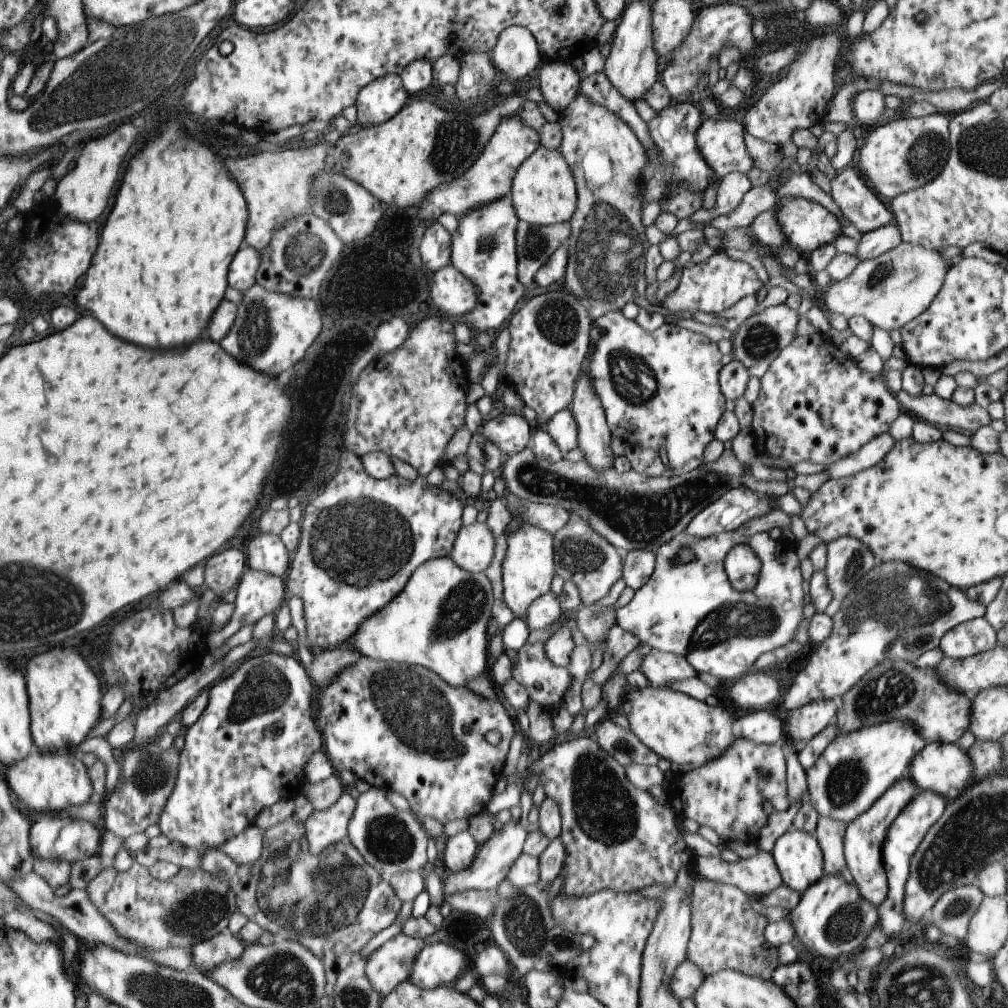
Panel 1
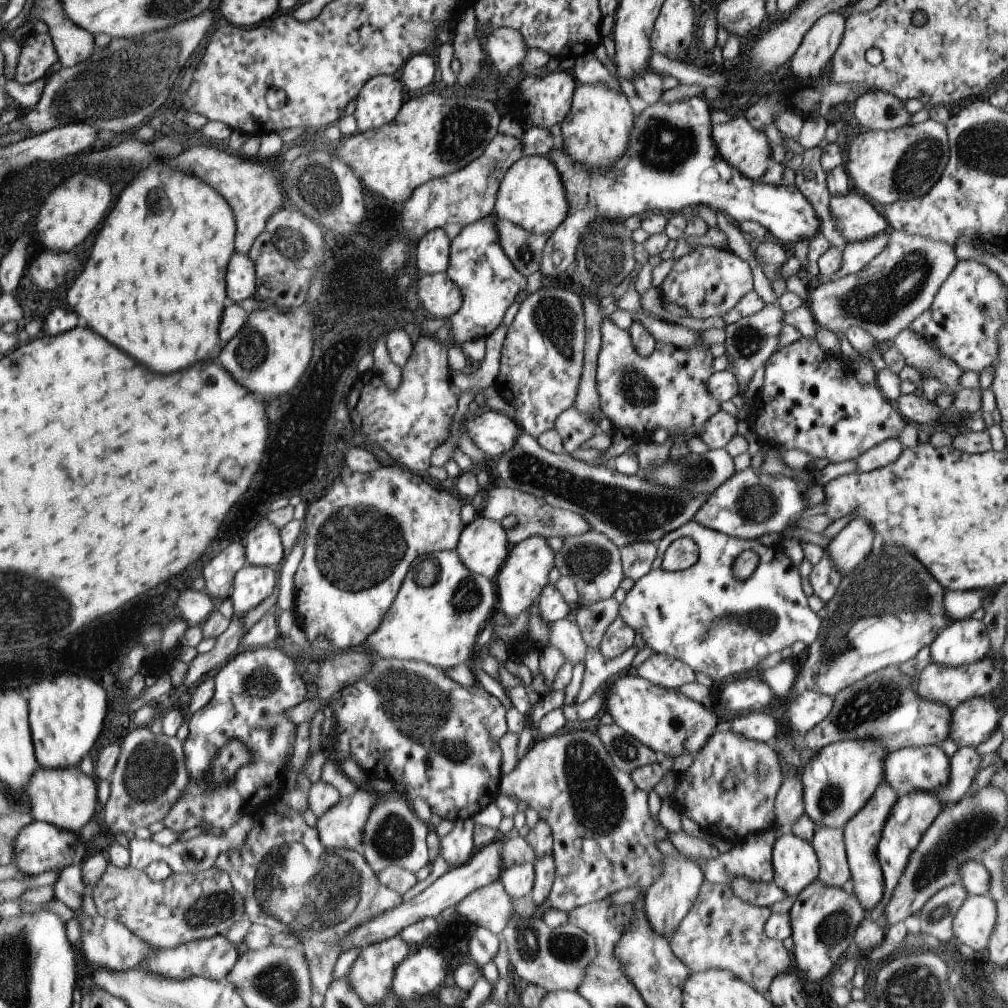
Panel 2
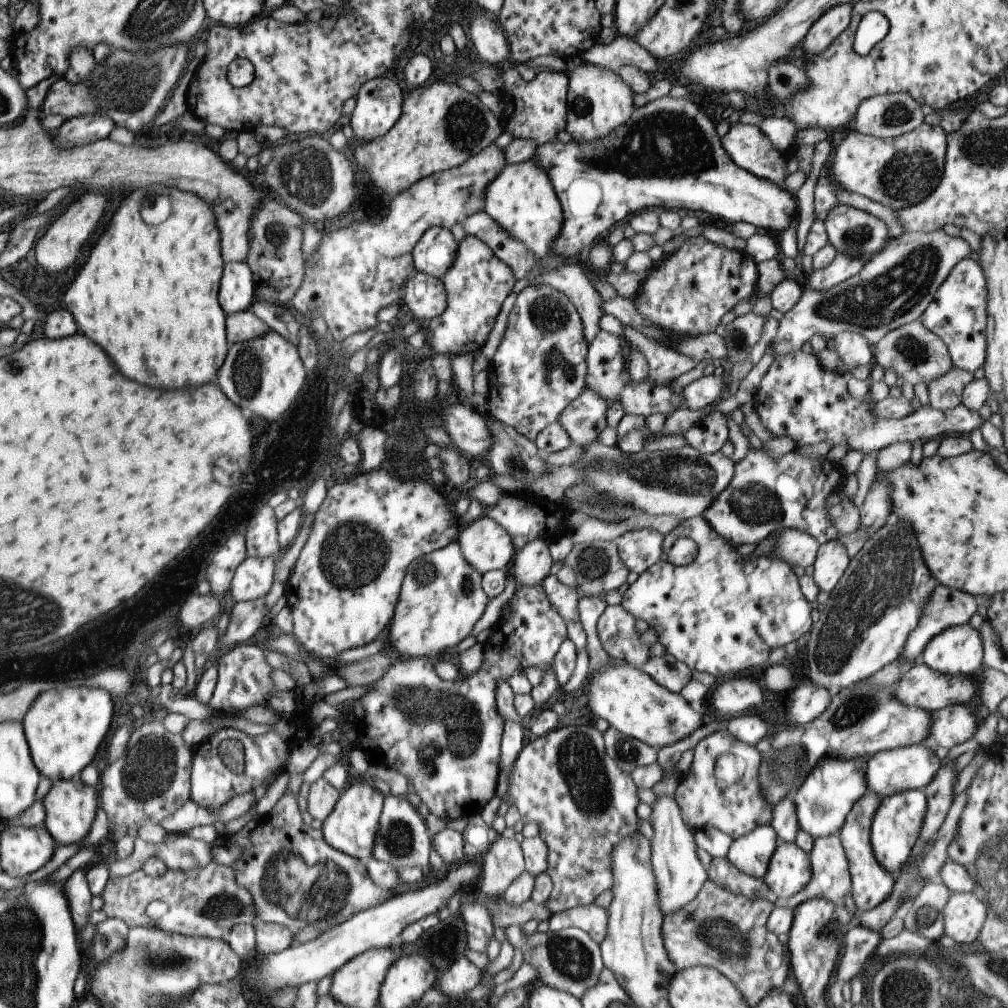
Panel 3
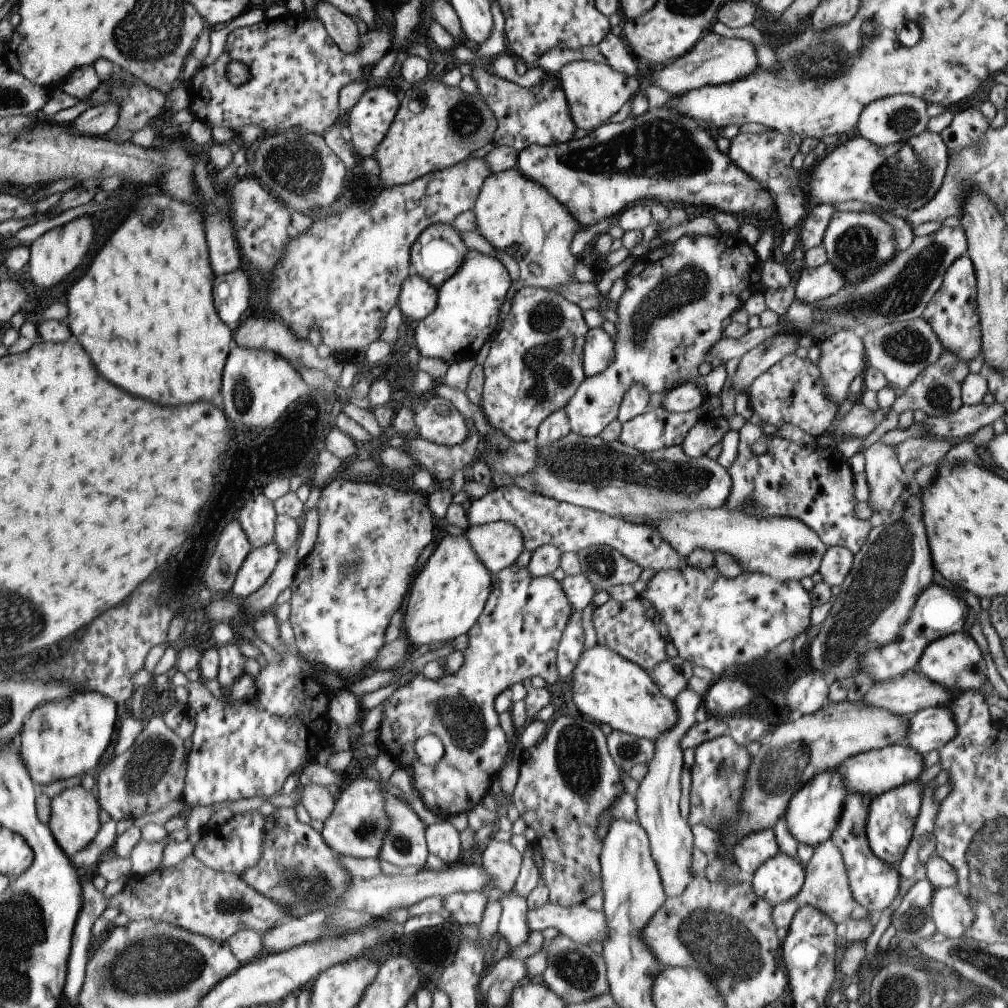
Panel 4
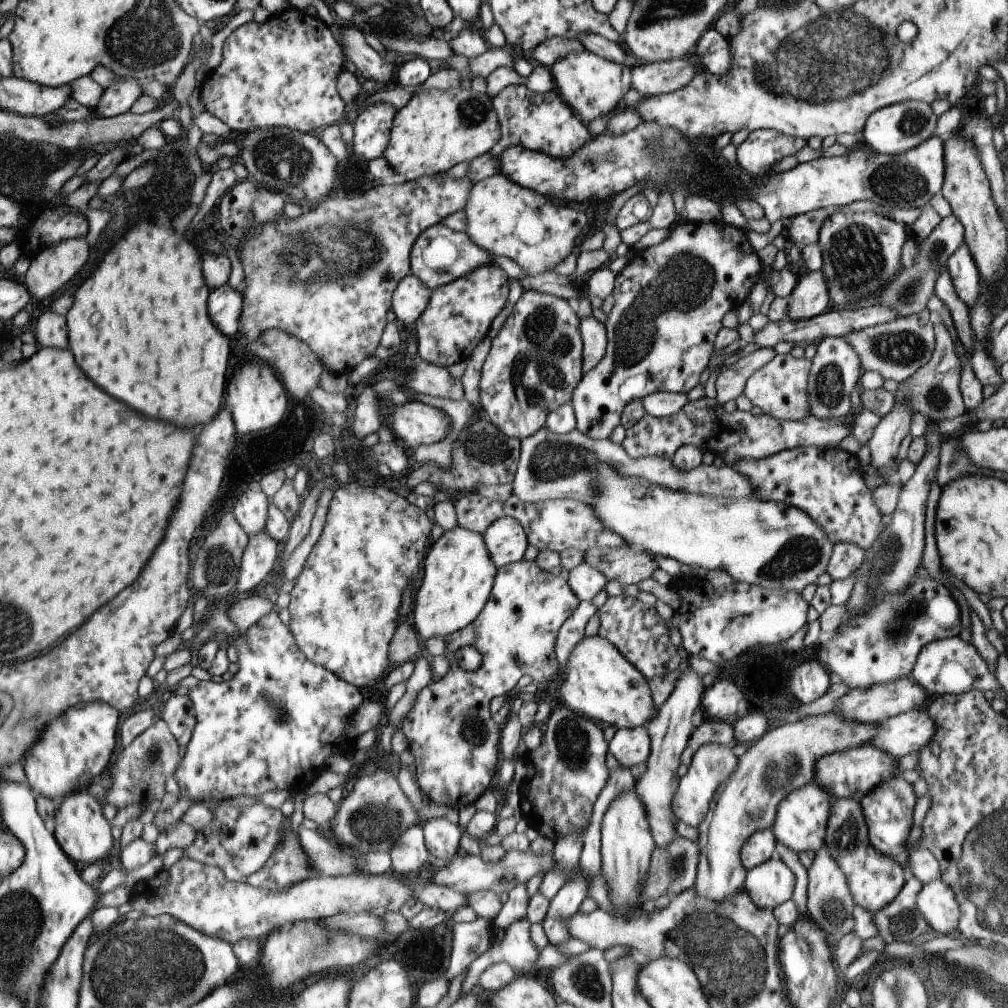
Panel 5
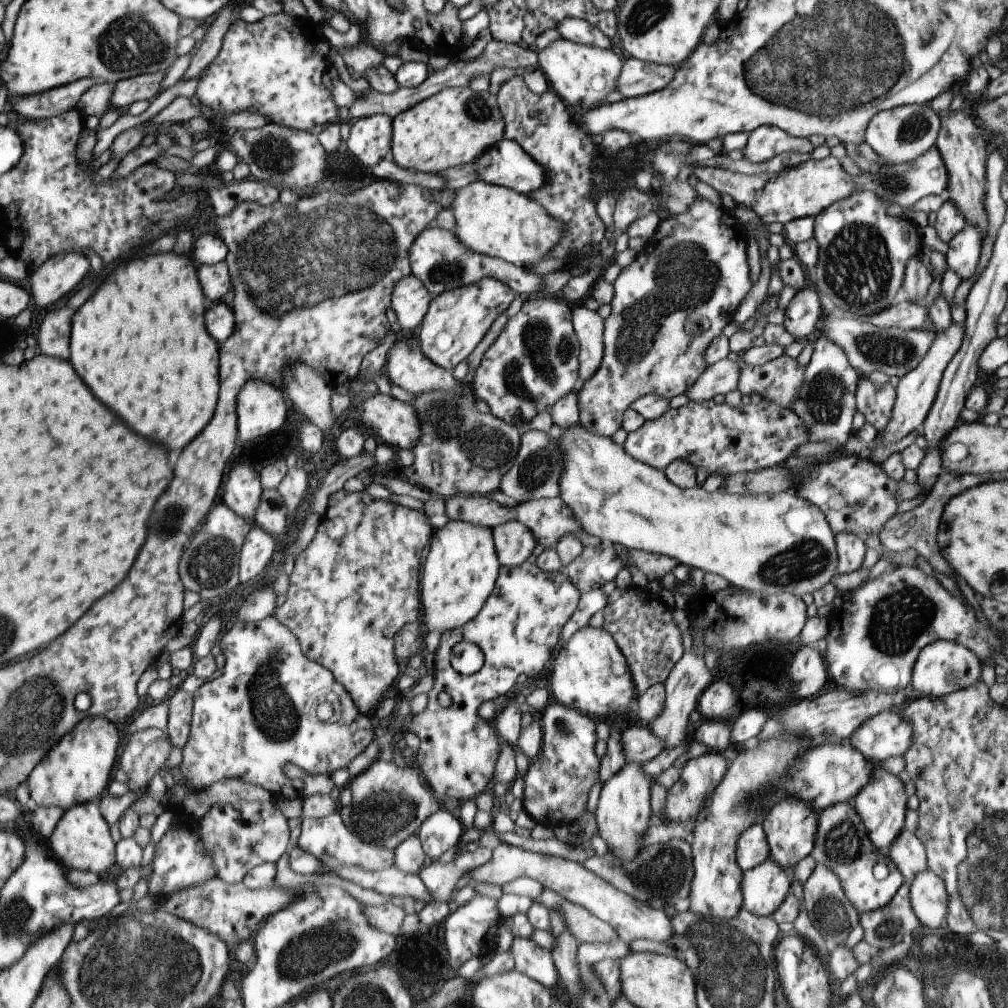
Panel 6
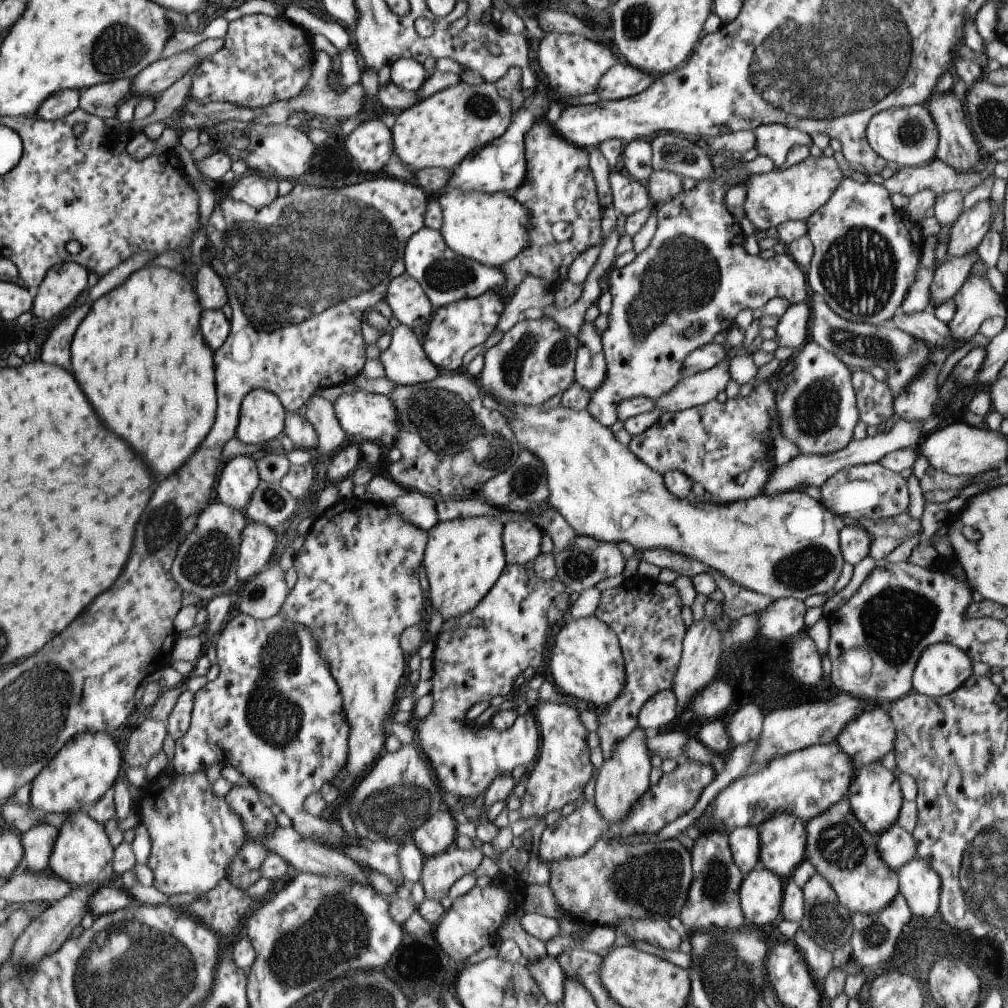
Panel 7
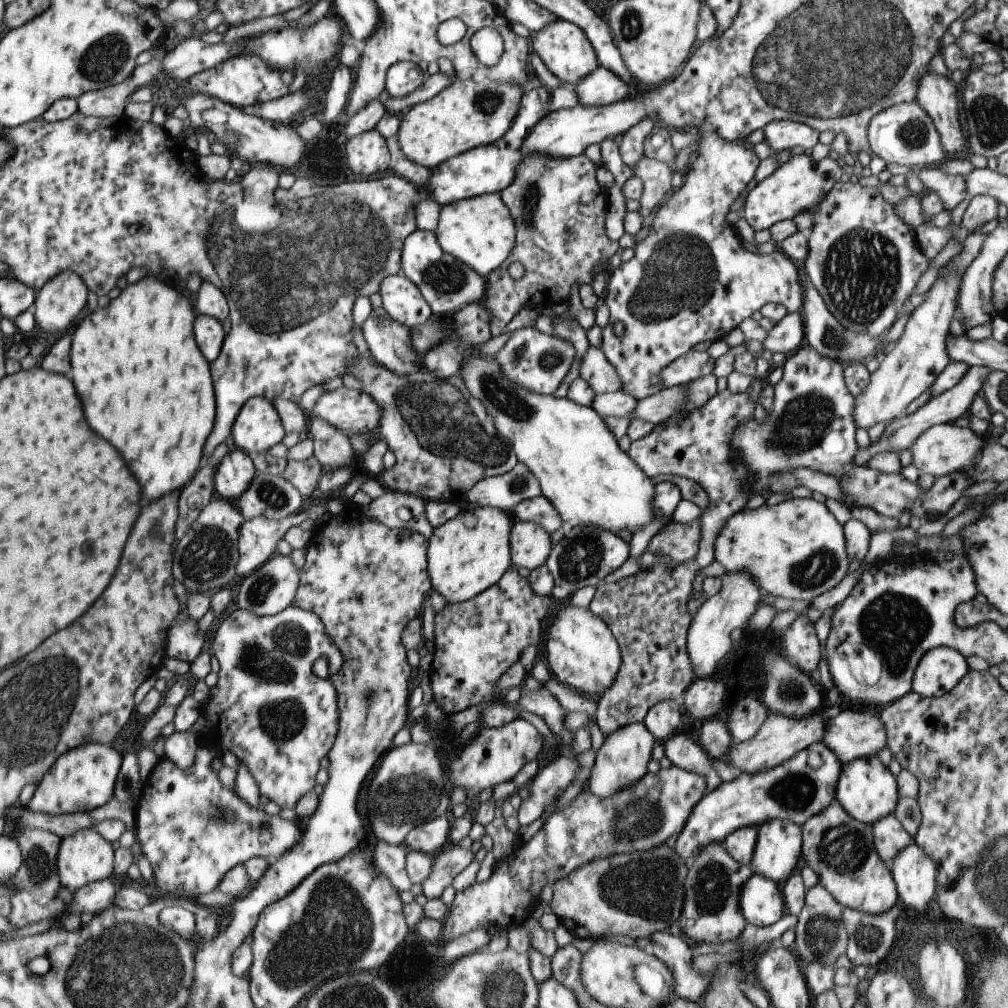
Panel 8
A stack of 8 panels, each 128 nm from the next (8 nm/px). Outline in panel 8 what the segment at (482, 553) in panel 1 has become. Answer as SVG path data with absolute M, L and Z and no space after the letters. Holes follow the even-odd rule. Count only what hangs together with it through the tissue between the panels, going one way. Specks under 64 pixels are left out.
M515 519L511 524L509 543L512 565L530 571L546 564L553 547L550 534L542 526Z

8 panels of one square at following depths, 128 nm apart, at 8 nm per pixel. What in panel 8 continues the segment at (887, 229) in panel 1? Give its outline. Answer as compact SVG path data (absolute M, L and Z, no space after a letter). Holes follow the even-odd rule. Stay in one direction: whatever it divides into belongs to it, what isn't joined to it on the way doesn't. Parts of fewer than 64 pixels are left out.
M791 312L775 323L763 340L763 348L770 352L788 354L799 348L805 340L803 318L800 312Z

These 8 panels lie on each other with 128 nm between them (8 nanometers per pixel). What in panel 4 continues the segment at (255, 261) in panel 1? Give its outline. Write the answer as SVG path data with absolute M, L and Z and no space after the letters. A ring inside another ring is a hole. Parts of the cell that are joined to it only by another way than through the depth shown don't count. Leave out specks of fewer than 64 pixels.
M243 269L234 270L226 276L218 276L214 282L214 304L218 316L236 330L240 320L250 308L250 280Z

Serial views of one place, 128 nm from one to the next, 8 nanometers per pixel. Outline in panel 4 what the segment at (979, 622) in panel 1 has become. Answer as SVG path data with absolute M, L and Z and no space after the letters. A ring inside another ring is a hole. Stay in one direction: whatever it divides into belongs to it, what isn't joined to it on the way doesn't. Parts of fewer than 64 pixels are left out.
M962 630L932 642L924 650L917 668L930 682L944 686L955 695L969 689L980 690L988 680L986 662L980 648L972 636Z

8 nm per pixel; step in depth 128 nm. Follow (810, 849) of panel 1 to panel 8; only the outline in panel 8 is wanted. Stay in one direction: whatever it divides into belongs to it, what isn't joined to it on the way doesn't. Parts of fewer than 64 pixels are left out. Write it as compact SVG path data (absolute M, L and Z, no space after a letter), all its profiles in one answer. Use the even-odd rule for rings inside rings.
M752 873L740 893L740 910L745 921L765 927L784 916L784 897L781 885L758 873Z

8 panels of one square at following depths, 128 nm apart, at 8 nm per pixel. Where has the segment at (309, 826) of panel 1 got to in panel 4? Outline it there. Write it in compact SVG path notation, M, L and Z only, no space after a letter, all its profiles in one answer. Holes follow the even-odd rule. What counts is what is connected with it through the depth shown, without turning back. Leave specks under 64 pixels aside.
M356 778L348 788L336 795L332 816L324 822L321 836L326 845L341 856L353 858L379 858L384 838L390 830L390 816L386 811L384 786L374 778Z

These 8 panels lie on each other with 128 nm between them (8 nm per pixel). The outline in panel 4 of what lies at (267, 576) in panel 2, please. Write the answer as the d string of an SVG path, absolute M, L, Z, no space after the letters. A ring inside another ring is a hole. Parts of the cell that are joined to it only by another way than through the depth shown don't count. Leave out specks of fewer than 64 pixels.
M275 542L254 548L238 570L231 592L239 599L248 598L257 592L274 573L281 553Z

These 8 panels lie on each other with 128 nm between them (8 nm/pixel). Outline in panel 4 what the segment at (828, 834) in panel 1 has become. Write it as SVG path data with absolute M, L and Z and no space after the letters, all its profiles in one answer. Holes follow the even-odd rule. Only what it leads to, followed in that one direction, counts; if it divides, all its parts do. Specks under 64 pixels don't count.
M829 839L823 844L813 848L813 856L805 868L806 877L804 885L798 895L795 897L798 906L814 906L818 908L822 914L826 914L836 926L839 924L847 924L850 914L857 906L854 901L852 890L850 888L846 866L842 860L840 850L836 848L836 844Z

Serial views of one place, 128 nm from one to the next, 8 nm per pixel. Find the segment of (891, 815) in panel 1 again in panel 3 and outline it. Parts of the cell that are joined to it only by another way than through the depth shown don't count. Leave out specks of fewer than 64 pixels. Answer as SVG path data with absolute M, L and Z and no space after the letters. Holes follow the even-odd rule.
M948 762L946 766L941 766L936 776L931 781L928 794L929 800L926 802L926 815L924 816L924 822L922 822L922 830L920 830L920 836L912 848L912 853L908 861L900 868L900 871L893 876L884 870L882 866L876 861L874 852L872 850L872 844L870 844L870 826L872 826L872 820L876 816L876 810L880 806L881 798L878 794L874 794L872 791L867 791L854 806L852 810L846 814L846 820L840 828L840 842L846 858L848 860L849 874L851 877L851 893L856 901L857 912L867 912L868 910L877 908L882 902L886 902L890 898L890 894L894 892L896 888L896 878L902 876L904 870L910 868L910 864L923 860L927 849L934 843L938 834L939 828L942 826L948 816L948 811L954 801L954 784L958 780L959 772L956 772L956 766L954 762Z

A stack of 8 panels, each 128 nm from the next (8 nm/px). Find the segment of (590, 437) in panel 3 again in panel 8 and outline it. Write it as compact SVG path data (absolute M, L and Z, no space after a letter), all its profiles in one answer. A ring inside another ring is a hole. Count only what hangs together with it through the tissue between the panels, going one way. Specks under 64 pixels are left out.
M704 123L701 127L697 127L700 133L700 138L698 143L698 146L700 146L700 150L697 150L695 154L692 155L690 159L690 164L687 168L685 175L685 183L684 185L675 193L672 193L667 200L664 200L663 203L661 204L661 207L657 210L657 213L655 214L655 218L653 220L653 223L651 225L651 231L649 236L642 240L636 248L635 248L635 256L632 257L628 262L622 263L621 265L618 266L612 272L612 275L610 276L610 282L608 282L608 293L605 294L603 297L604 302L608 305L609 308L609 323L607 324L606 327L603 328L603 339L601 343L601 349L602 352L606 355L606 358L608 359L608 362L614 366L616 369L616 372L618 373L619 380L621 381L621 390L624 391L625 393L631 394L632 396L635 396L637 399L645 399L646 397L652 396L653 394L656 394L657 392L660 392L664 388L663 386L663 380L661 379L661 372L666 368L673 360L676 360L679 356L682 356L684 353L688 351L692 351L692 348L698 344L698 342L704 342L704 340L711 340L714 342L715 340L718 340L720 338L724 338L731 330L734 330L734 328L738 327L739 324L754 312L756 310L761 310L761 308L765 304L777 304L777 305L782 305L783 307L787 308L787 312L800 312L801 308L803 307L803 302L804 302L804 295L803 295L803 286L801 280L798 279L798 270L796 269L796 266L794 265L794 262L792 262L791 258L788 258L788 255L784 254L782 250L778 249L777 251L770 253L770 254L755 254L754 252L750 252L750 250L747 250L743 245L742 245L742 238L740 237L740 234L738 234L738 230L735 228L735 226L730 226L727 223L727 214L730 212L730 206L734 204L734 201L738 198L738 195L740 192L745 190L747 184L754 178L754 173L756 172L756 168L758 168L758 165L760 164L760 159L758 159L758 156L753 151L753 147L750 147L746 145L744 142L736 142L736 143L731 143L730 141L724 140L722 137L718 136L718 133L715 131L715 128L708 123Z

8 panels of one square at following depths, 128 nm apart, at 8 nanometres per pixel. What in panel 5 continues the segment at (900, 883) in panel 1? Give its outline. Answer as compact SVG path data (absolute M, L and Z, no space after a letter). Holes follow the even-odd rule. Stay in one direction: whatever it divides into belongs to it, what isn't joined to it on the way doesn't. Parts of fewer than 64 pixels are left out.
M900 774L884 781L861 798L860 802L869 832L870 844L880 854L895 858L899 862L903 859L913 827L912 811L916 804L916 798L914 788Z

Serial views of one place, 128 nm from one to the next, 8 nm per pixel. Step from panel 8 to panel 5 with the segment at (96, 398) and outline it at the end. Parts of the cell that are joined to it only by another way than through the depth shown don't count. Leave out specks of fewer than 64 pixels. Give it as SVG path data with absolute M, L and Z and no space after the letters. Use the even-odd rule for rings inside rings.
M156 210L156 220L154 224L148 224L146 218L141 218L140 222L130 228L120 240L118 246L114 244L112 250L102 258L102 262L98 264L98 268L92 272L92 276L76 290L73 295L74 306L68 312L68 334L70 334L70 350L76 356L78 366L86 372L86 376L96 382L98 386L102 386L102 390L106 390L110 396L122 400L122 402L130 402L132 410L138 410L150 418L158 418L158 420L168 420L174 422L178 426L200 426L206 424L212 416L216 416L216 412L222 408L222 398L224 398L224 390L226 390L228 375L231 372L231 366L228 363L232 348L230 343L232 338L224 336L220 330L216 330L216 326L212 324L210 316L208 316L208 286L206 280L202 276L202 260L200 260L200 252L188 246L188 240L174 232L170 218L165 210Z

